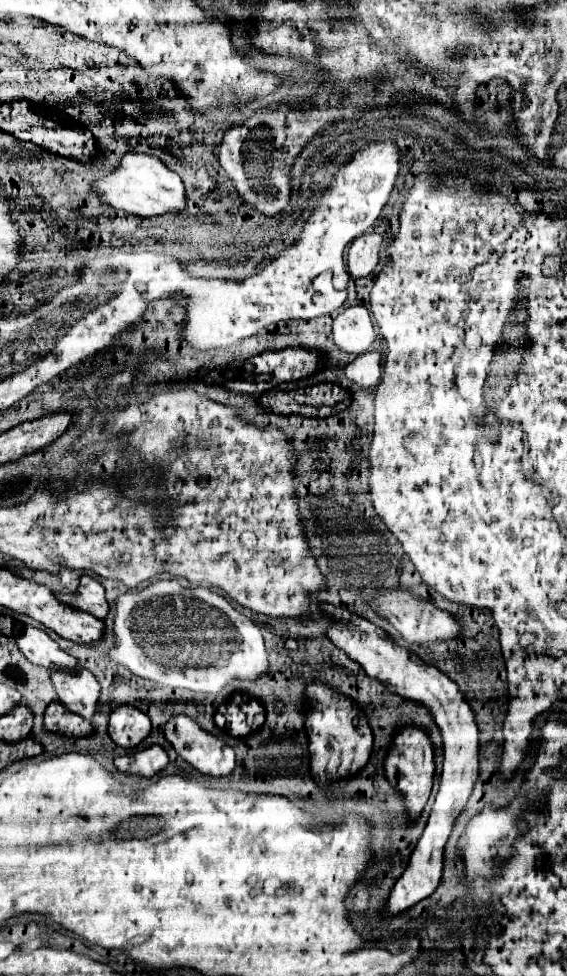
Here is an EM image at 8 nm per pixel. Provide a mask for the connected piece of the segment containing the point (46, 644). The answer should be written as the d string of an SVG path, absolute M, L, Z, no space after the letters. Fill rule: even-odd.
M25 626L23 634L15 638L17 648L29 658L29 662L47 670L67 670L73 672L79 664L73 656L65 654L59 644L45 632L33 626Z

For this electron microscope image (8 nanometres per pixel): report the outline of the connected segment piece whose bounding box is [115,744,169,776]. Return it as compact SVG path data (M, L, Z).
M151 744L149 748L145 748L141 752L133 754L131 758L127 758L127 762L115 760L115 764L117 764L119 770L151 776L151 774L163 770L169 764L169 756L167 756L167 752L159 744Z

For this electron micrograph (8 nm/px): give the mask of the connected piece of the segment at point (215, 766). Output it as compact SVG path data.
M173 714L165 728L163 728L165 738L173 744L175 752L179 756L183 756L193 768L197 768L203 774L213 774L213 776L221 776L221 774L229 774L235 768L235 752L233 748L219 736L203 730L191 716L187 714Z

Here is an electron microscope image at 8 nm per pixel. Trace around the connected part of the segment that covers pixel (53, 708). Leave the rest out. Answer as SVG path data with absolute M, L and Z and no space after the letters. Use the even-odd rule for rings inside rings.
M55 700L47 706L45 728L55 734L61 734L61 736L89 736L89 734L93 734L91 722L87 722L79 714L73 714L65 706L61 706L59 700Z

